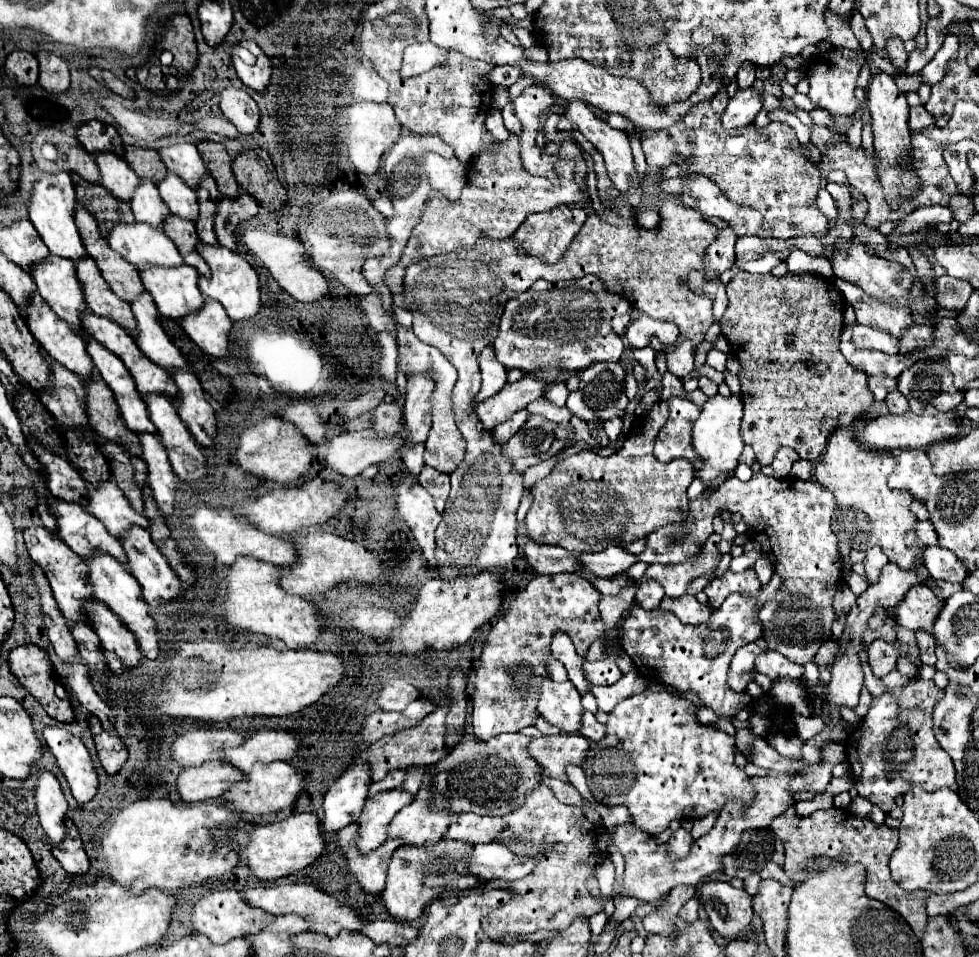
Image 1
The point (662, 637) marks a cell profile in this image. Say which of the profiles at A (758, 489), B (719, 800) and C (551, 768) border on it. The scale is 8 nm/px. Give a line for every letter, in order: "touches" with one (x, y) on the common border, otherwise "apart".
A: touches (766, 602)
B: touches (659, 683)
C: apart

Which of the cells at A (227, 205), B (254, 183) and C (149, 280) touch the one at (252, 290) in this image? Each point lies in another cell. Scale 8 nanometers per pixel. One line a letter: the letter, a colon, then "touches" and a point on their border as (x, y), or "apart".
A: touches (226, 247)
B: apart
C: touches (199, 287)

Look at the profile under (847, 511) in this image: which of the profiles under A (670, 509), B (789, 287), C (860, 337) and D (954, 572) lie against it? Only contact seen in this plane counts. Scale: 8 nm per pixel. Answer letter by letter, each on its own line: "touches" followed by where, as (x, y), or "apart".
A: apart
B: touches (830, 436)
C: apart
D: touches (922, 558)

